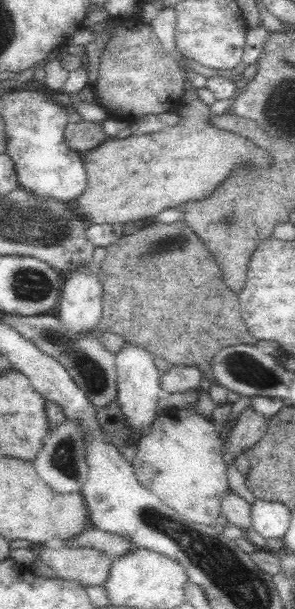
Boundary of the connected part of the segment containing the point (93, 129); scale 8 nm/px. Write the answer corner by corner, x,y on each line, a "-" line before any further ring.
81,118
75,123
69,122
64,131
65,143
80,153
98,146
109,139
102,129
103,121
86,121

